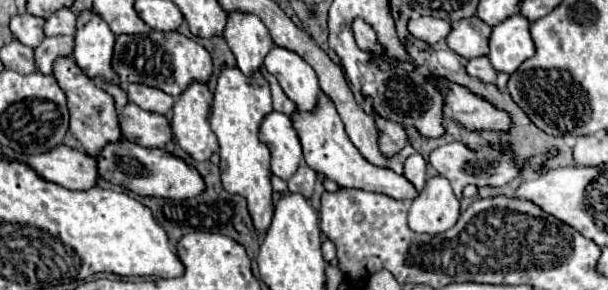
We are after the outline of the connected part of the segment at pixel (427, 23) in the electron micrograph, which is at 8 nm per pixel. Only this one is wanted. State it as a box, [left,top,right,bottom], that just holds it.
[408,16,452,44]

